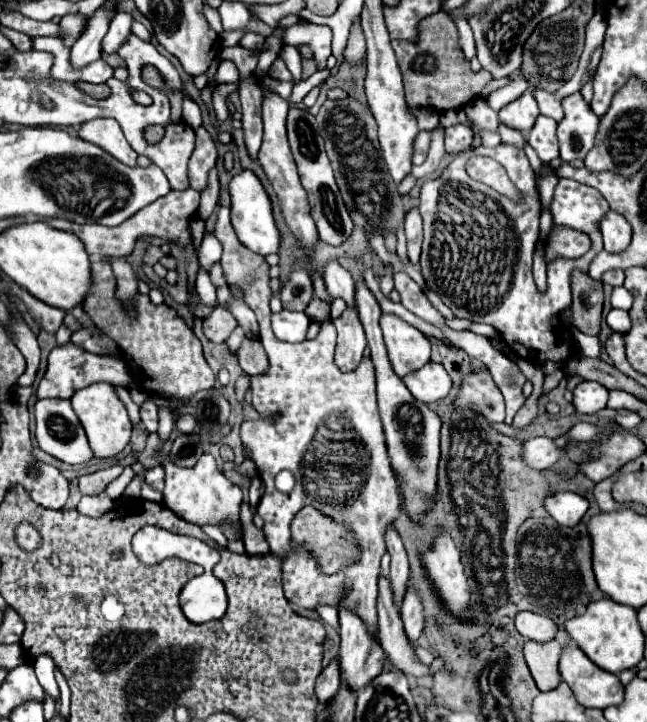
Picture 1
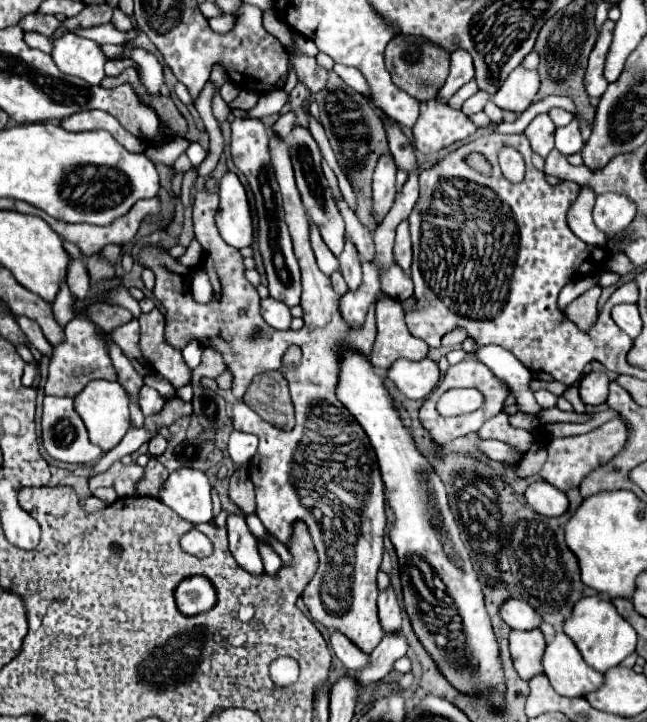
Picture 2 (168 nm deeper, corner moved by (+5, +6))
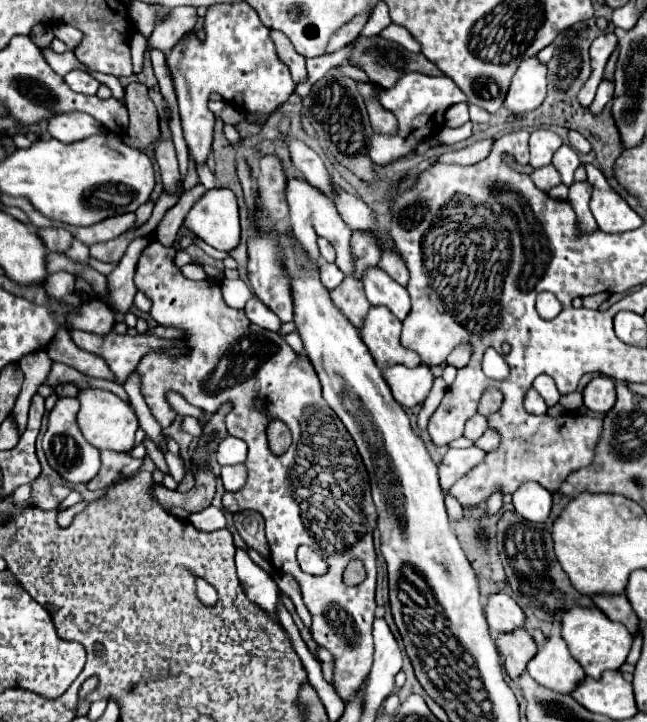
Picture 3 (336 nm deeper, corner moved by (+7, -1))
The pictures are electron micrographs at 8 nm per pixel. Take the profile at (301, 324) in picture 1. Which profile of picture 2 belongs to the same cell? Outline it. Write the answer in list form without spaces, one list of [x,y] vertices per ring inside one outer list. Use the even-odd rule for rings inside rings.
[[[271,297],[261,299],[261,315],[263,315],[263,319],[265,319],[271,327],[281,329],[281,331],[289,329],[291,319],[293,319],[293,317],[291,317],[289,307],[287,307],[287,305],[283,305],[281,301],[271,299]]]

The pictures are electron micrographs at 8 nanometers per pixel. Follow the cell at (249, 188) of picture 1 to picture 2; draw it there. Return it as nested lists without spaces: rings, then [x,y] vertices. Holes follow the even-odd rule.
[[[225,173],[219,181],[219,211],[215,225],[223,241],[235,249],[253,243],[253,221],[247,193],[235,173]]]

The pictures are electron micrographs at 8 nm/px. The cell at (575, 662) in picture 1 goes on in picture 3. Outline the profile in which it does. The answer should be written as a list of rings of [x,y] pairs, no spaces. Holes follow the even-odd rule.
[[[559,634],[547,638],[545,646],[527,664],[527,672],[541,686],[559,694],[571,694],[587,678],[581,664],[573,660]]]

